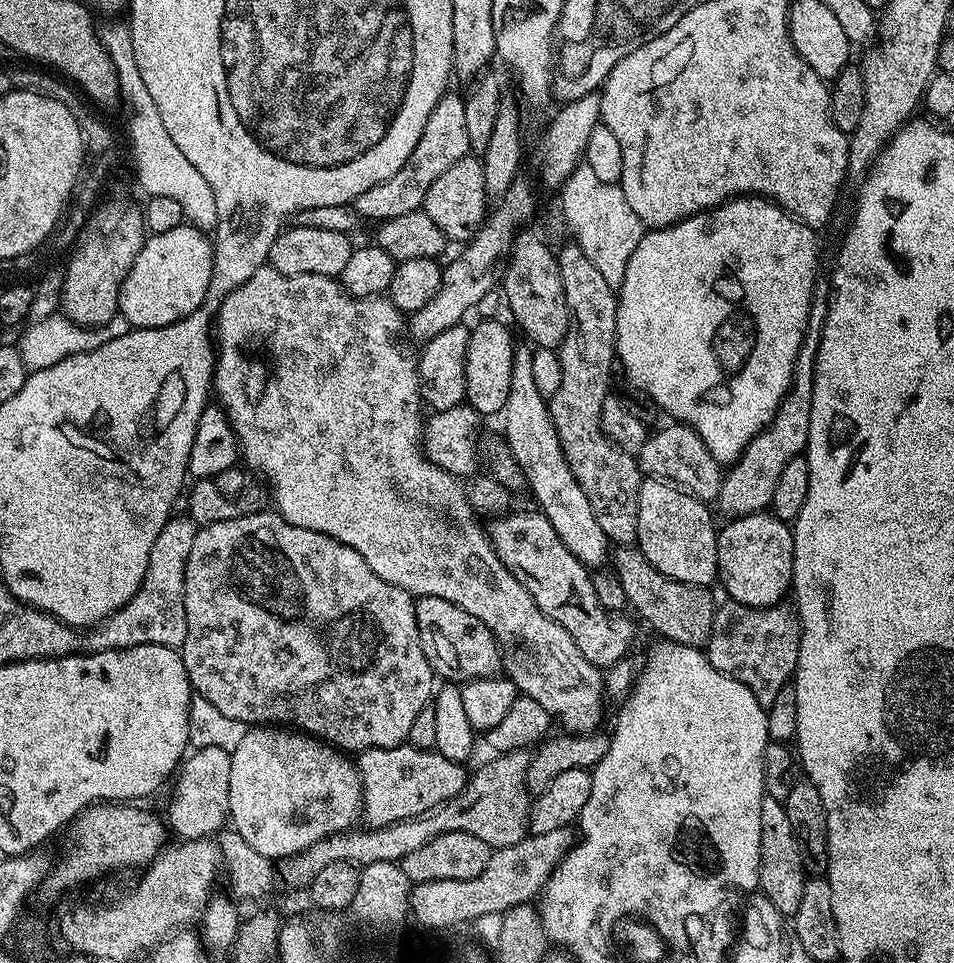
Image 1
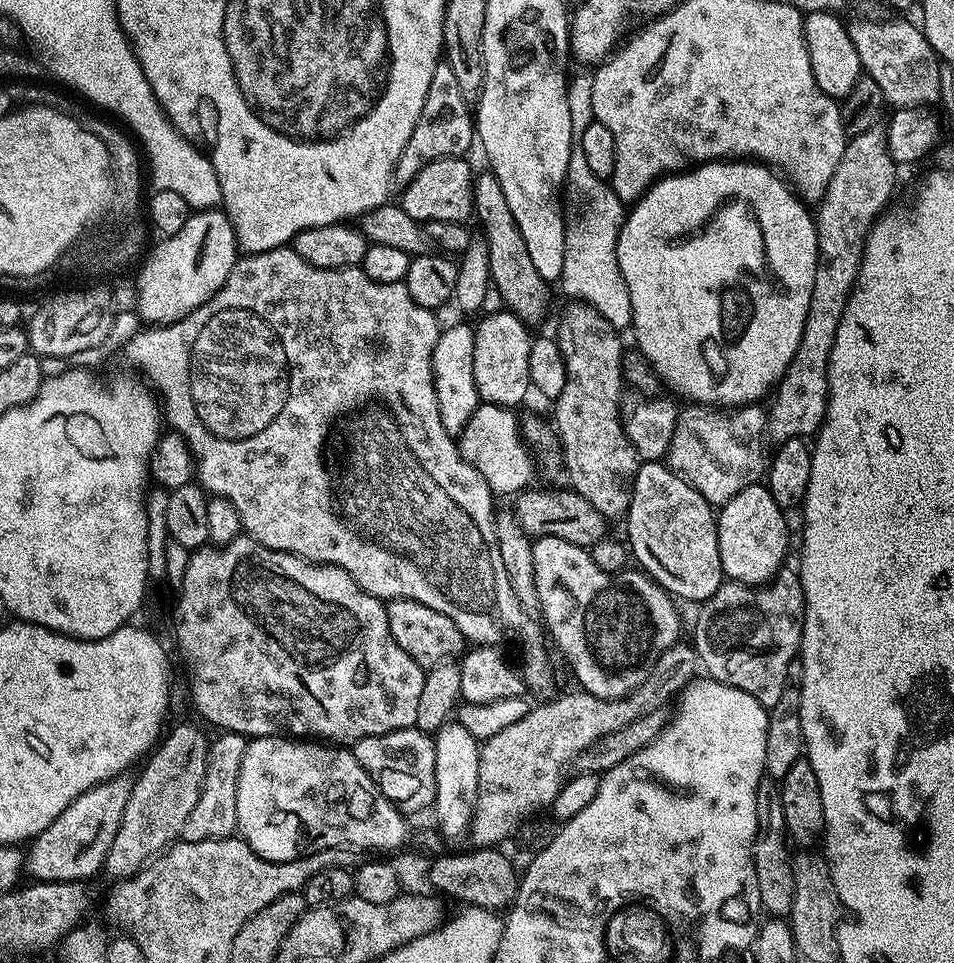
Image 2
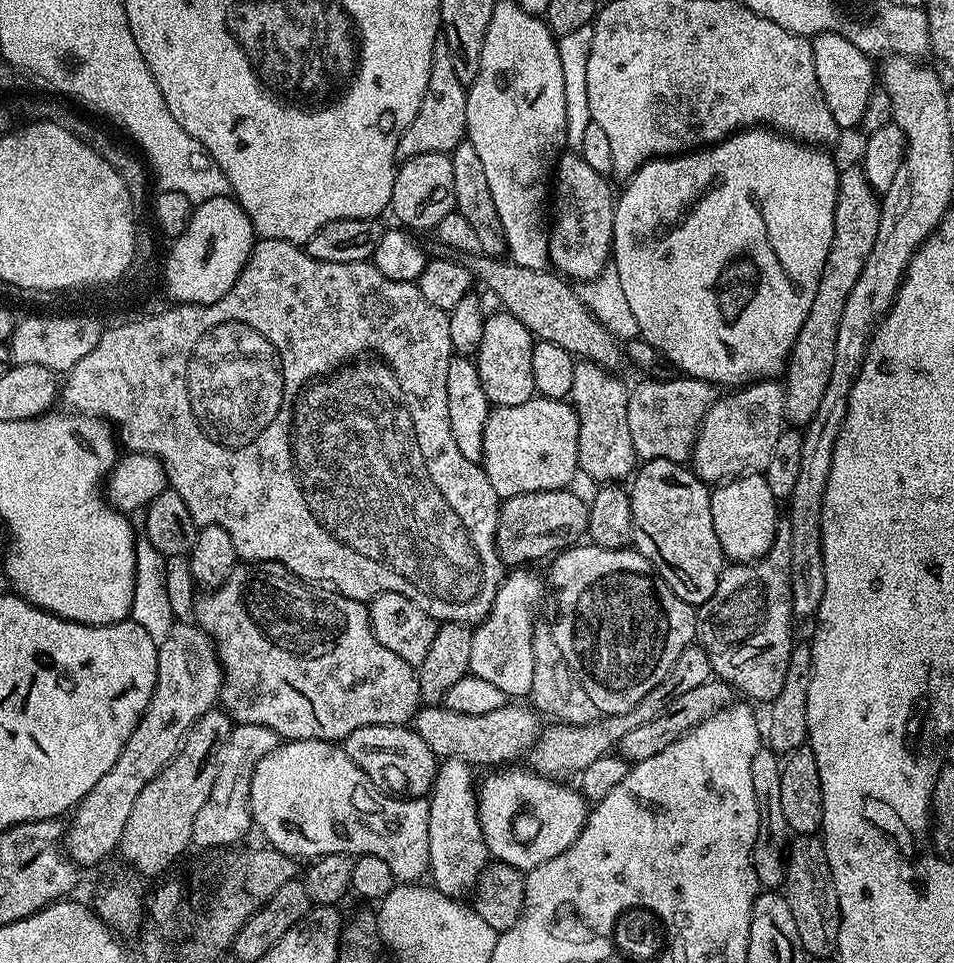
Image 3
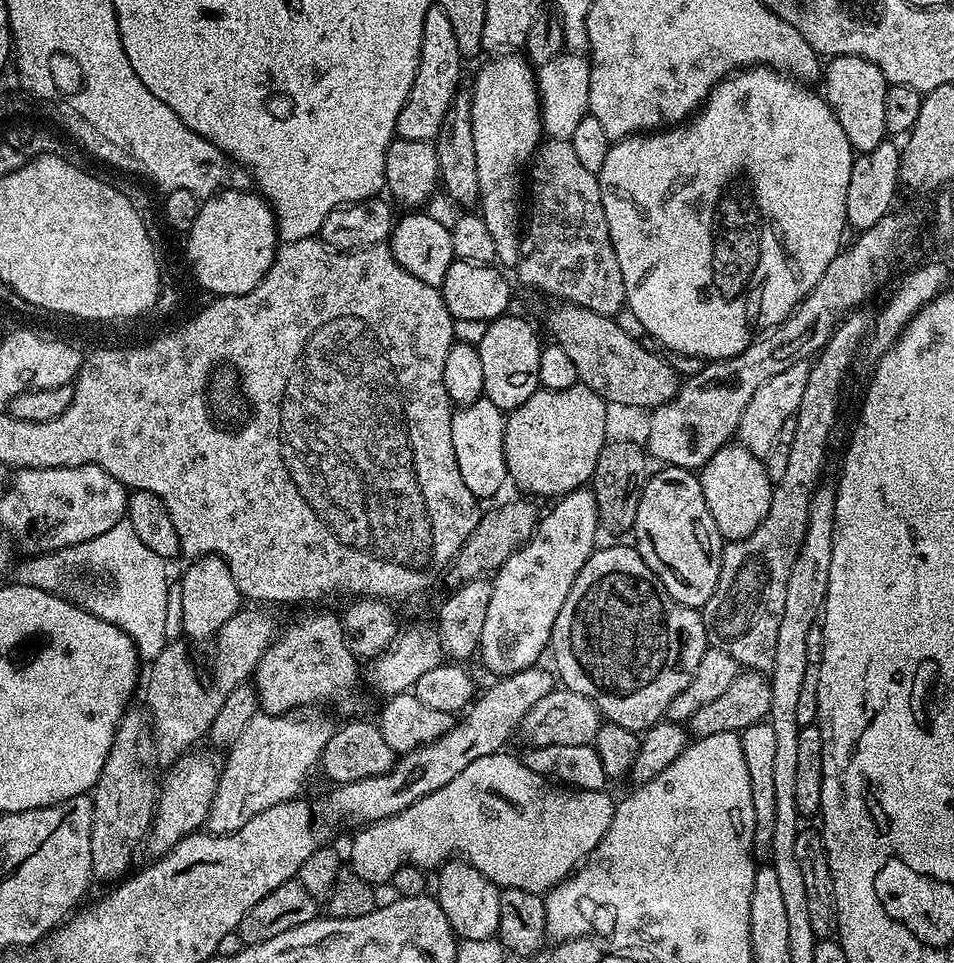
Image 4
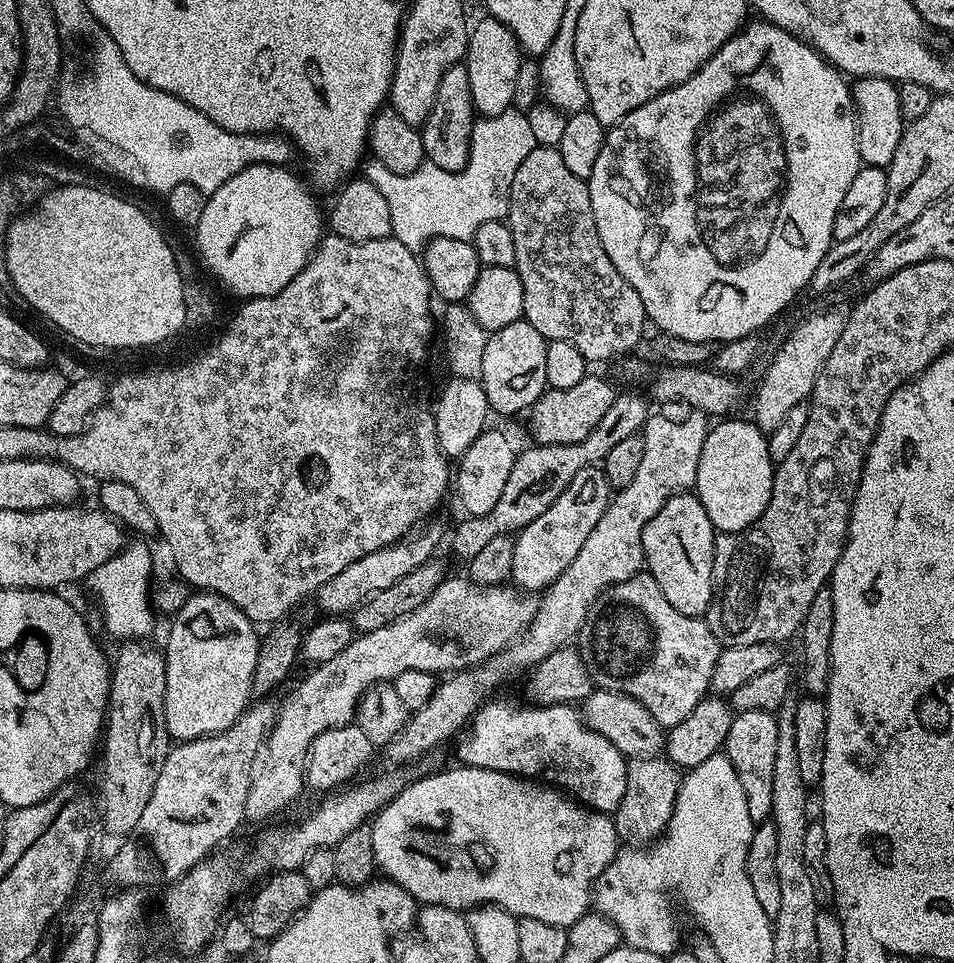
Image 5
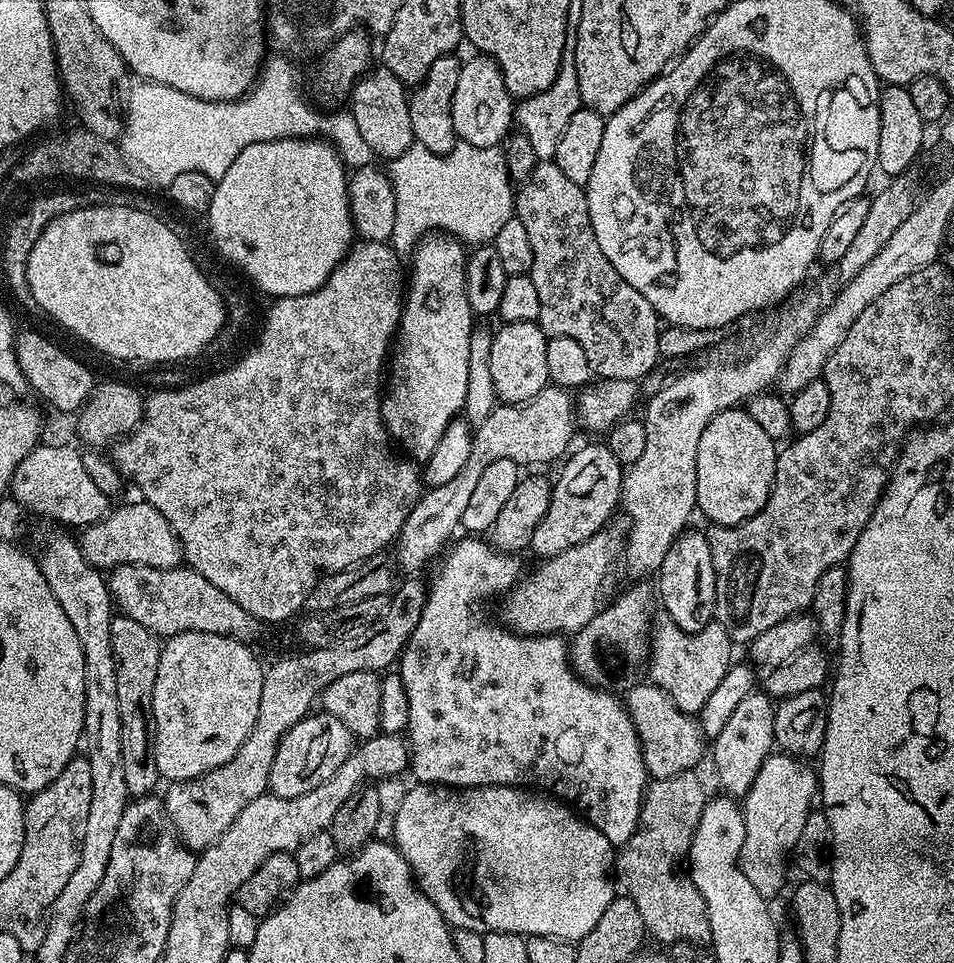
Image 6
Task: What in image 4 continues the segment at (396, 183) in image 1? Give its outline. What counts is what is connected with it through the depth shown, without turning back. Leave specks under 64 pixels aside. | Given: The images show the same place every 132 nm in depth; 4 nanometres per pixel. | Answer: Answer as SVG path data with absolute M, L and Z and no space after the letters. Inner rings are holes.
M439 6L426 10L426 22L422 24L418 74L414 74L414 86L410 86L410 94L396 119L396 136L399 139L414 142L435 141L457 92L462 88L460 63L462 57L458 50L458 41L454 38L450 18L446 18L446 10Z

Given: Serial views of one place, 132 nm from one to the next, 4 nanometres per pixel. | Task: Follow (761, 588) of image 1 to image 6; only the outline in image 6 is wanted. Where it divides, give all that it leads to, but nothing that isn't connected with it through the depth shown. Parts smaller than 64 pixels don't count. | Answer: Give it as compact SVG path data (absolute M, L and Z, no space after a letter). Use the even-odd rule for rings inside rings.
M743 407L727 408L710 418L710 426L702 430L702 438L698 442L698 478L697 478L697 502L699 515L702 514L712 524L722 526L734 526L743 520L749 520L768 501L768 495L774 482L776 473L776 457L778 444L750 418L750 414Z

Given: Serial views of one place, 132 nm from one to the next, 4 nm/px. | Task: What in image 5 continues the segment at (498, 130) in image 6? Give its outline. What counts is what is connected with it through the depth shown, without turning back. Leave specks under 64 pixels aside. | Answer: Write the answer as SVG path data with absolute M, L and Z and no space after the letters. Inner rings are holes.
M485 15L471 25L468 33L468 55L466 63L470 74L470 94L481 117L500 116L513 107L514 84L517 81L518 68L522 61L520 43L514 34L502 22Z

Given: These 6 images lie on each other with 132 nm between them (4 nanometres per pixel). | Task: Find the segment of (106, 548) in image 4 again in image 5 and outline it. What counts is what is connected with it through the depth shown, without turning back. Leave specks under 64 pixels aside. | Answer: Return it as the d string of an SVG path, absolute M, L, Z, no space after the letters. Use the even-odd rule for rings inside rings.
M138 542L127 543L123 549L111 556L102 566L93 571L88 583L99 602L102 626L117 640L145 639L153 626L154 608L151 603L152 568L154 562L149 548Z

